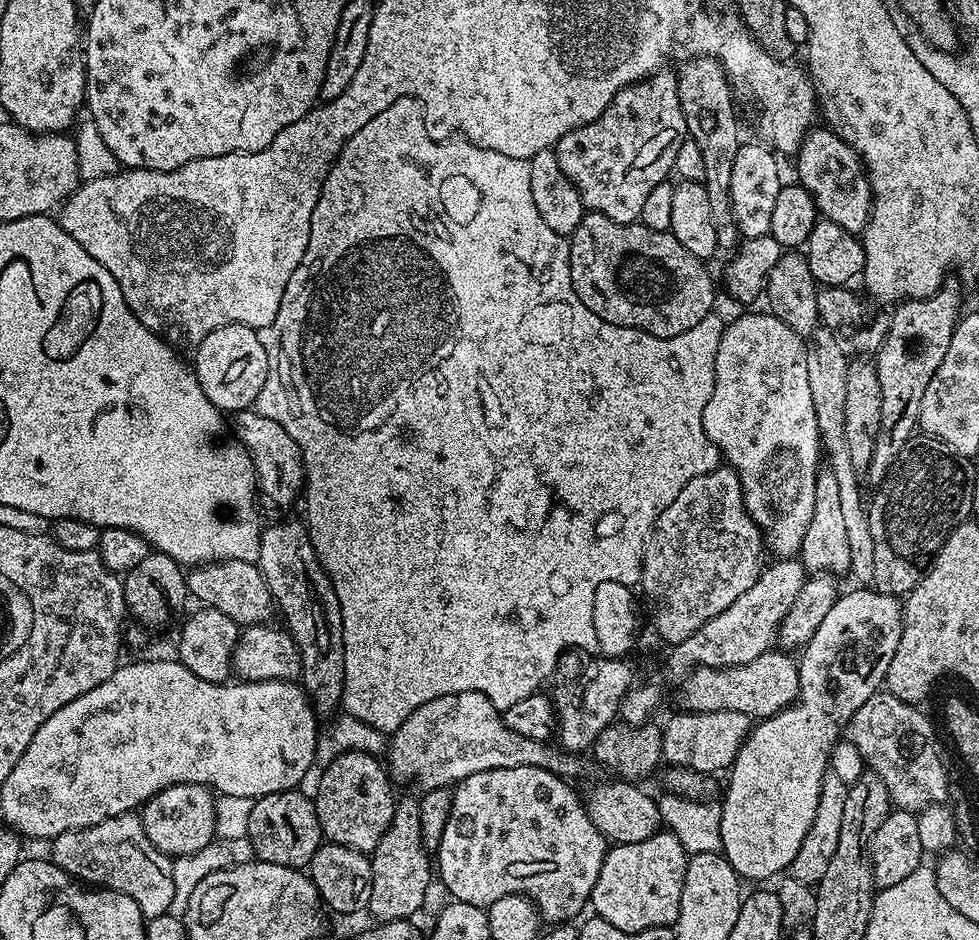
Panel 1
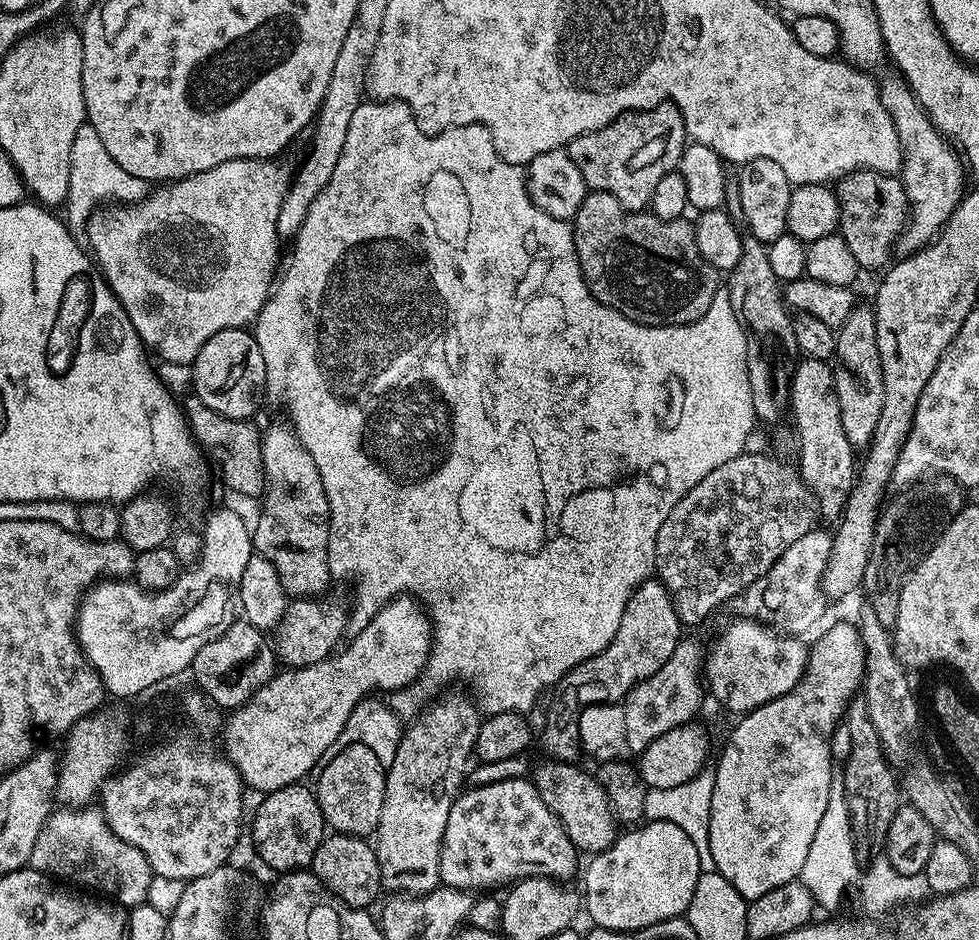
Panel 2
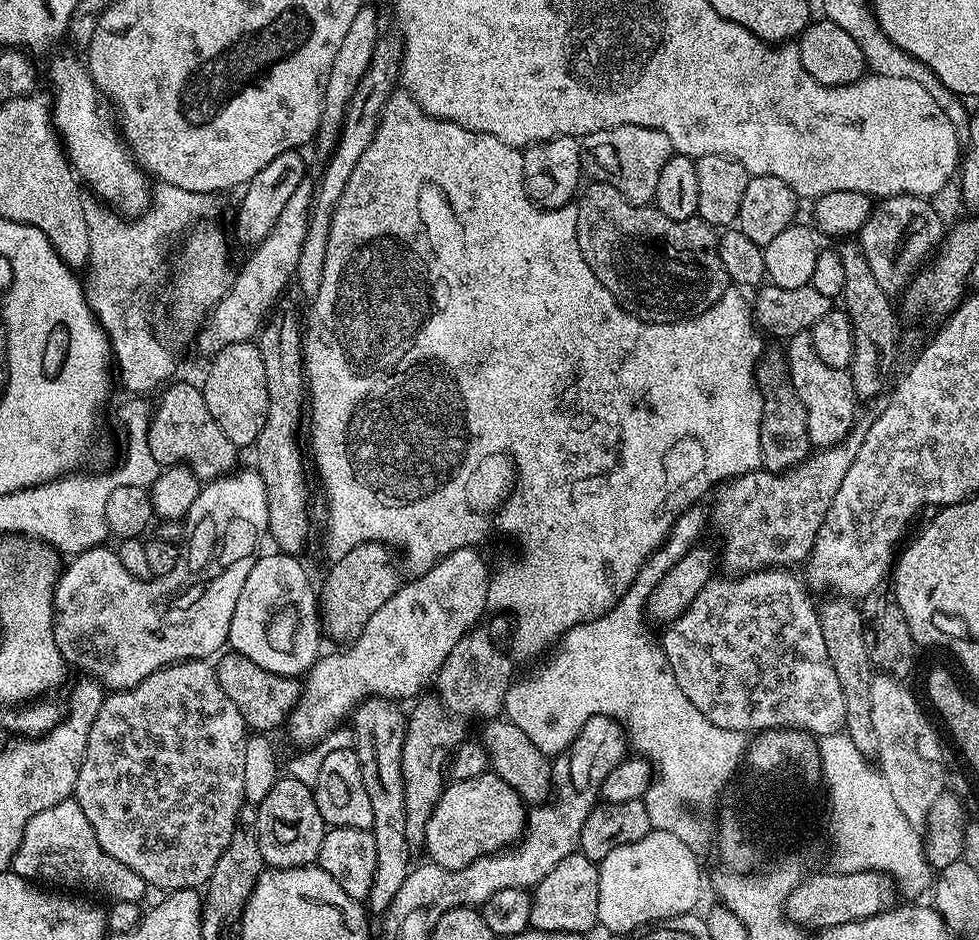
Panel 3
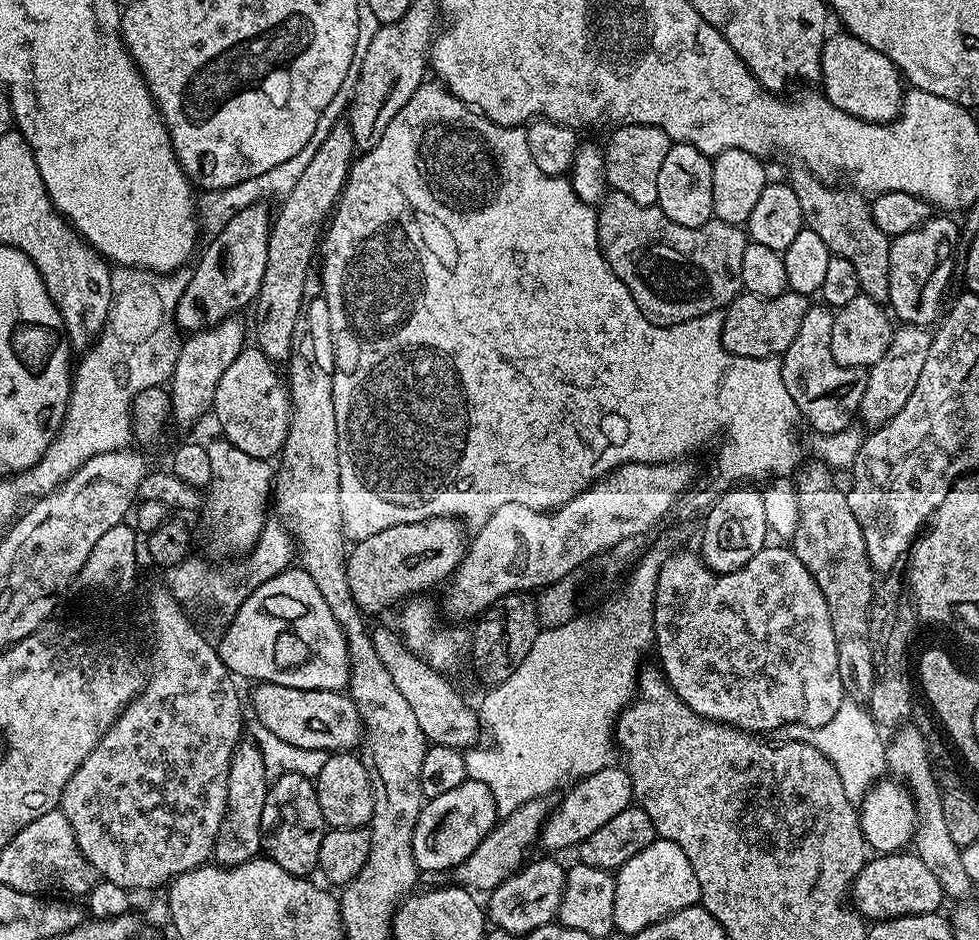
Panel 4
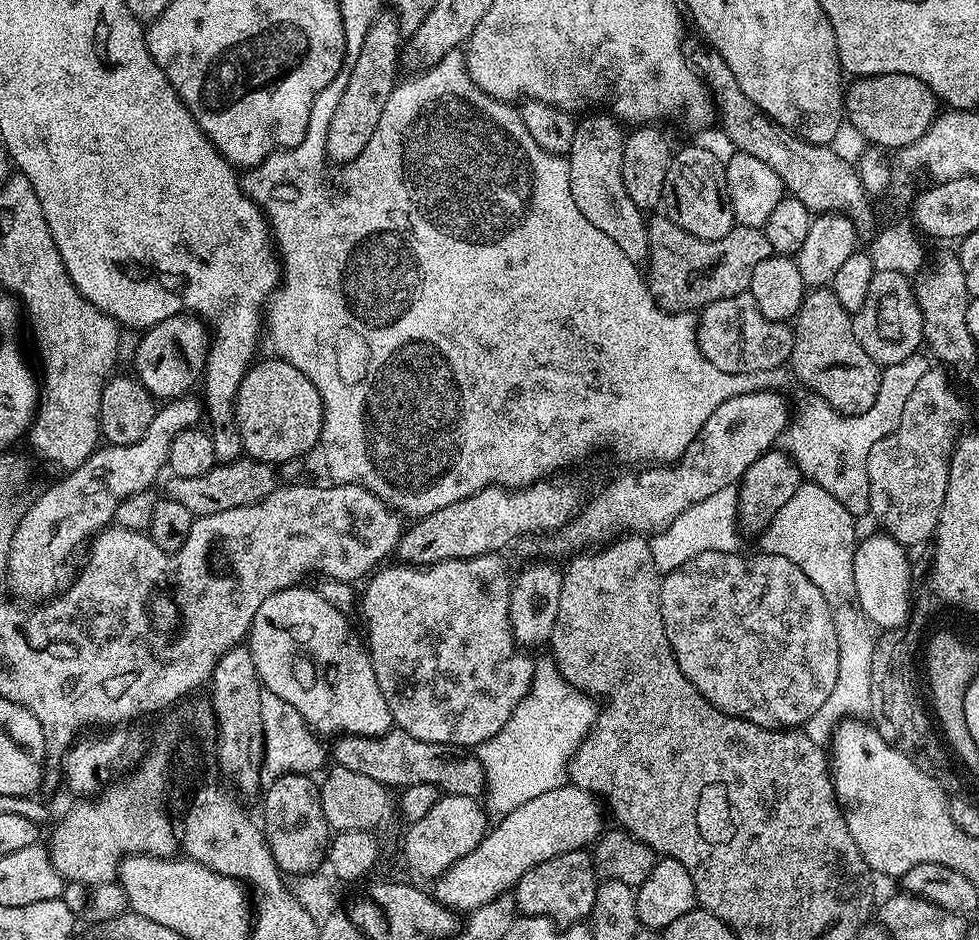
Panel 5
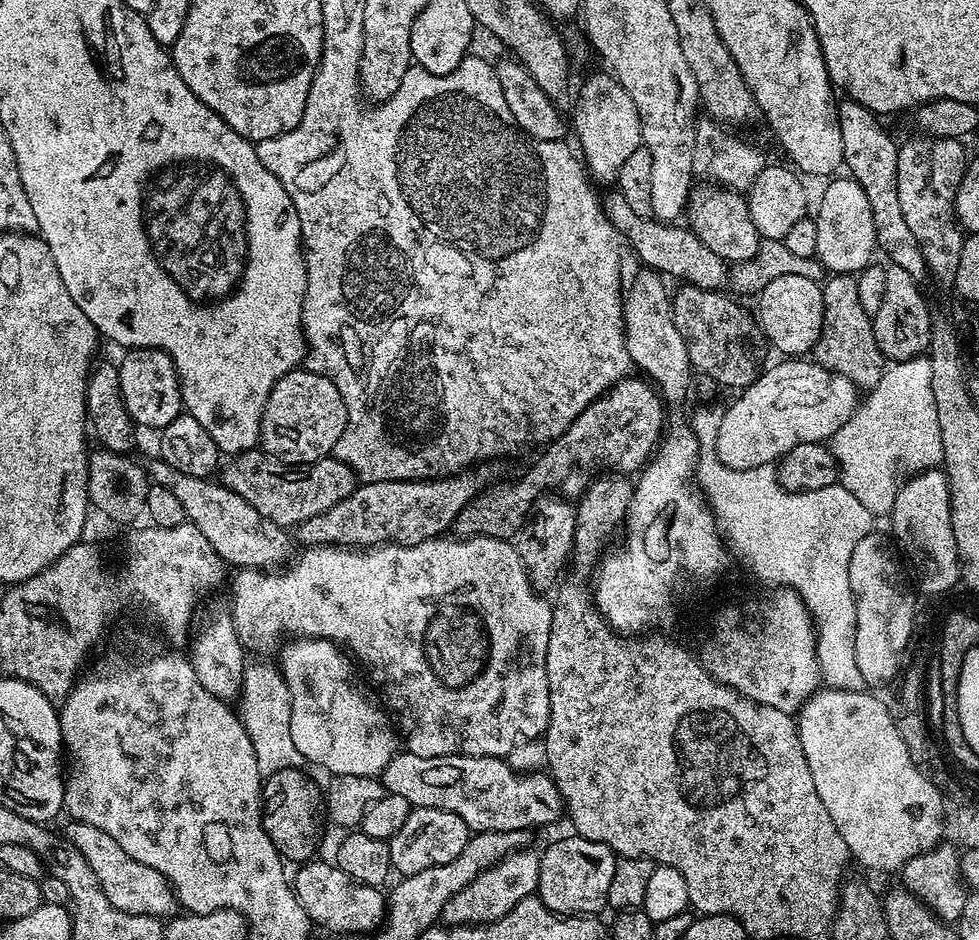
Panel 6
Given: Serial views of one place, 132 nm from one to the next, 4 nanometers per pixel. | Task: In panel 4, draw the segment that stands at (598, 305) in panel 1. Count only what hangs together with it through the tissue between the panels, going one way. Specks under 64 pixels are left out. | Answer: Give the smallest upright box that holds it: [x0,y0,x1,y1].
[596,190,750,326]

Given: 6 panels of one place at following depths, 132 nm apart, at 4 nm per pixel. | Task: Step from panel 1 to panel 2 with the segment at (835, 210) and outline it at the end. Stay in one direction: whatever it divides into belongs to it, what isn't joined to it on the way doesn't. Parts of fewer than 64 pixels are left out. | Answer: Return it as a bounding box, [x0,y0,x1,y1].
[834,168,910,269]

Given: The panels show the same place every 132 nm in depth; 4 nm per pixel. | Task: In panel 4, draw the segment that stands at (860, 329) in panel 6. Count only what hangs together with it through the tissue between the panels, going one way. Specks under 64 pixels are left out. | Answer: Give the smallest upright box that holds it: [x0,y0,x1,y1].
[782,303,865,437]

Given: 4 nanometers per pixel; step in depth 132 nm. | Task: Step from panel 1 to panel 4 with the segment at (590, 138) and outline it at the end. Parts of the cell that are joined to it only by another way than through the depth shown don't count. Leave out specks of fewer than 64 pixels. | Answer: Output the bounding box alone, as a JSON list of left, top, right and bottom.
[603,124,674,205]

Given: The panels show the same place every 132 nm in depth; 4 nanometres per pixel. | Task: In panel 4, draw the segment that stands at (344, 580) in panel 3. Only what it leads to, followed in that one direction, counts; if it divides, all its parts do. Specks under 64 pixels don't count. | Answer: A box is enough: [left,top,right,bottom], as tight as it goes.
[346,516,466,614]

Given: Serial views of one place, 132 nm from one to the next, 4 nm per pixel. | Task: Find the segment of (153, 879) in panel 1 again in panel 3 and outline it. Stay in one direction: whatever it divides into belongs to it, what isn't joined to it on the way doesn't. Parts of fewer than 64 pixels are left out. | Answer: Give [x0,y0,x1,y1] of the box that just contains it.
[10,798,146,902]

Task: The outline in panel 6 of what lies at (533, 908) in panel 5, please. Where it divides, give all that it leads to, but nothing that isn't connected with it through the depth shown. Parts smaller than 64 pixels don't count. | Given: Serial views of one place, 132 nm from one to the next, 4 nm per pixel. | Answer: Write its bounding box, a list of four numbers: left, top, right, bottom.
[538,834,617,916]

